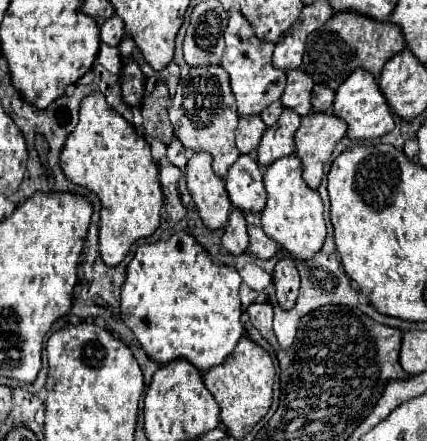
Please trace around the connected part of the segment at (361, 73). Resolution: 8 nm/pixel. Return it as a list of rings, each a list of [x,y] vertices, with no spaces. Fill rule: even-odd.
[[[354,70],[346,82],[336,90],[334,98],[334,110],[338,118],[342,118],[348,124],[346,136],[356,138],[356,140],[374,140],[384,134],[388,134],[394,128],[394,116],[382,98],[382,92],[378,90],[378,82],[374,80],[372,74],[366,74],[366,70]]]

